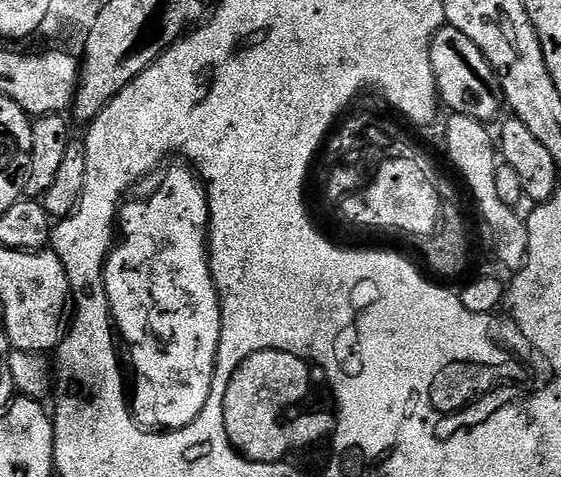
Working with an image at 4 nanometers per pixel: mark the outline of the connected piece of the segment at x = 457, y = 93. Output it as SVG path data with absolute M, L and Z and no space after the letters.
M444 26L437 32L431 48L433 70L437 77L439 99L450 107L450 112L469 115L473 119L490 121L503 111L503 92L501 80L491 69L487 57L471 41L471 37L463 37L459 29Z

